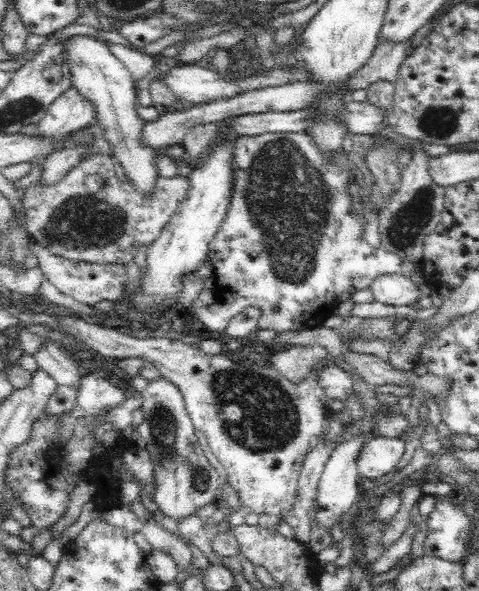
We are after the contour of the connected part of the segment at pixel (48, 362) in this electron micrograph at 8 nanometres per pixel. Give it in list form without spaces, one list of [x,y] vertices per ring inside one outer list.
[[[45,338],[46,343],[33,354],[39,369],[47,373],[56,385],[66,387],[80,387],[82,369],[79,369],[62,351],[62,345],[53,339]]]

